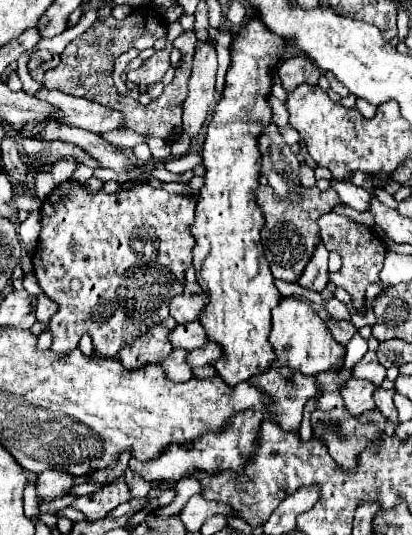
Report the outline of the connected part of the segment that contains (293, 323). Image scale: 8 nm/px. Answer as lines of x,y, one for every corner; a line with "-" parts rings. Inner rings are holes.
282,298
280,306
274,308
272,312
272,332
268,340
274,348
274,354
278,354
278,358
272,362
272,368
288,366
292,370
300,370
306,376
314,376
318,372
328,372
334,366
340,368
344,364
344,356
346,356
344,346
340,346
332,338
324,320
304,300
-
276,344
288,344
288,350
280,352
276,350

